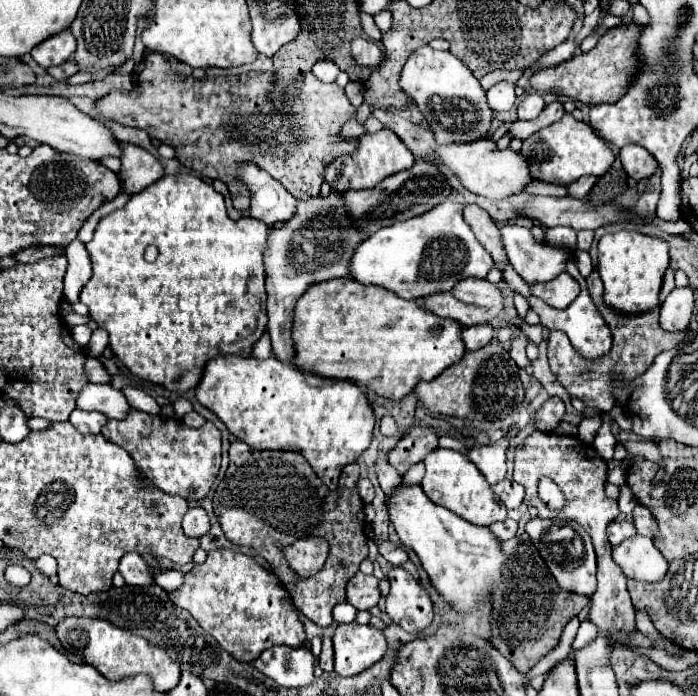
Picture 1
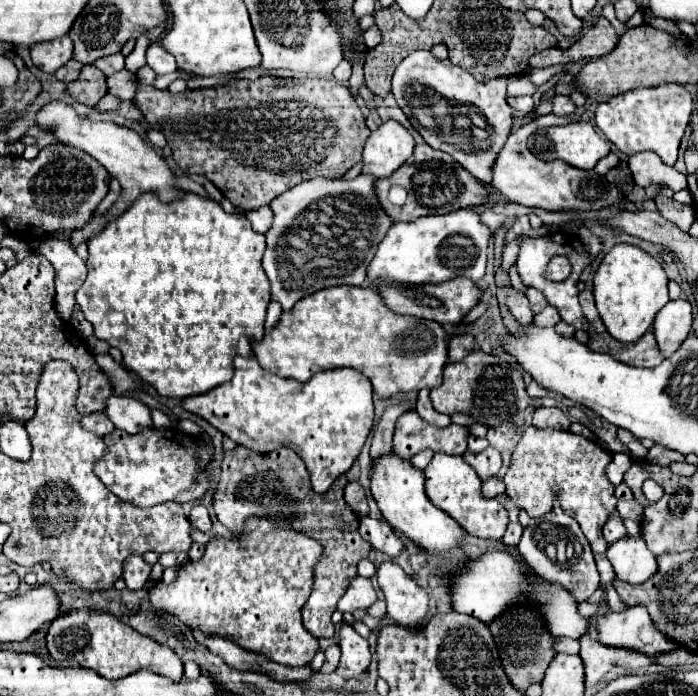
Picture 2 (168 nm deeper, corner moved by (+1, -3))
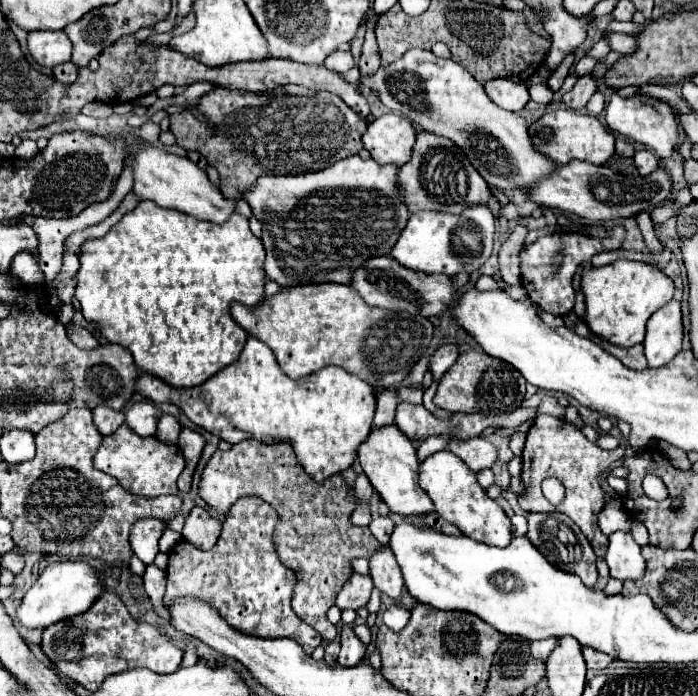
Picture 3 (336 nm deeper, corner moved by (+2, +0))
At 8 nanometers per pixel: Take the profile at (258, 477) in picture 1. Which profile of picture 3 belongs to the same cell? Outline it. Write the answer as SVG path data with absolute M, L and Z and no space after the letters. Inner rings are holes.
M245 439L229 451L217 449L199 481L199 497L219 513L227 513L243 495L261 497L277 511L279 523L274 530L273 542L285 567L293 569L297 575L291 607L297 617L311 625L323 639L333 641L337 631L335 625L327 621L325 613L335 605L337 593L351 577L351 561L357 557L367 559L381 547L367 527L355 527L349 521L357 505L353 489L341 475L317 483L299 465L289 443L267 445L255 439Z

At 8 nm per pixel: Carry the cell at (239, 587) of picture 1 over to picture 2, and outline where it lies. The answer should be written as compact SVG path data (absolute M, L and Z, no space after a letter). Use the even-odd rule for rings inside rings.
M250 518L250 520L254 522L248 522L240 538L210 540L206 544L206 554L200 562L184 564L178 570L178 576L172 584L160 582L154 588L150 588L150 600L156 610L176 614L186 626L232 640L234 644L240 644L240 648L244 650L264 654L274 662L288 666L310 664L310 660L318 650L318 640L302 626L300 610L310 596L314 566L322 556L322 546L300 532L288 528L276 528L268 520L260 520L260 518Z

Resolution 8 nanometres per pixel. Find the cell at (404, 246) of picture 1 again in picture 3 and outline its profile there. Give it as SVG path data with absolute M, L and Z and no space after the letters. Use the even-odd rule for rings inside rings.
M487 205L467 207L459 215L419 211L407 221L407 227L391 251L391 257L395 257L407 269L423 273L445 273L449 277L461 271L473 273L489 259L493 251L493 233L495 217Z

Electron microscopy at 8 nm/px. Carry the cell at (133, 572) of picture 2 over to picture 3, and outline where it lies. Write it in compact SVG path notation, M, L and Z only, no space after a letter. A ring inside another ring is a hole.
M143 519L133 525L131 537L129 537L131 549L145 565L153 563L155 555L159 553L159 539L165 529L167 529L167 525L163 525L163 521L155 521L155 519Z

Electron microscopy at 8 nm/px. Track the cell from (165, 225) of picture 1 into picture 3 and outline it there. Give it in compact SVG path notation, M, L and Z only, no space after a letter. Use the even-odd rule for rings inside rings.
M141 201L105 237L93 239L93 241L85 241L81 245L79 259L81 259L81 269L79 269L79 275L77 275L75 297L81 303L83 317L89 323L93 323L97 327L97 331L107 341L119 343L119 345L127 347L133 353L133 359L135 359L135 363L137 363L137 367L141 371L151 373L151 375L163 379L165 383L169 383L173 387L195 387L195 385L201 385L209 377L213 377L217 371L221 371L223 367L231 365L239 357L239 353L241 353L241 349L243 349L243 345L247 341L247 333L231 319L229 303L231 301L239 301L239 303L251 307L251 305L255 305L255 303L259 303L263 299L263 281L265 281L263 261L265 261L265 249L263 249L263 243L251 233L249 221L243 215L239 215L239 213L233 213L225 225L215 225L215 223L209 223L209 221L199 221L199 219L195 219L191 215L185 215L181 211L175 211L175 209L157 207L151 201Z

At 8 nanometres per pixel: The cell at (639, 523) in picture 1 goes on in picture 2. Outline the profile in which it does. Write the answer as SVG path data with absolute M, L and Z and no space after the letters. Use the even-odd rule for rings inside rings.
M628 500L628 502L618 502L618 512L622 518L632 518L636 522L642 520L642 508L636 500Z

